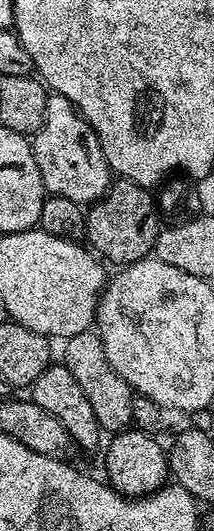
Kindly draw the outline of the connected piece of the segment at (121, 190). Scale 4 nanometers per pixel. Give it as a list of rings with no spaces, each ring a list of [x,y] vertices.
[[[119,178],[101,199],[86,209],[86,243],[91,251],[102,257],[108,265],[126,266],[154,253],[161,231],[161,217],[156,197],[147,192],[150,191],[144,185]]]

